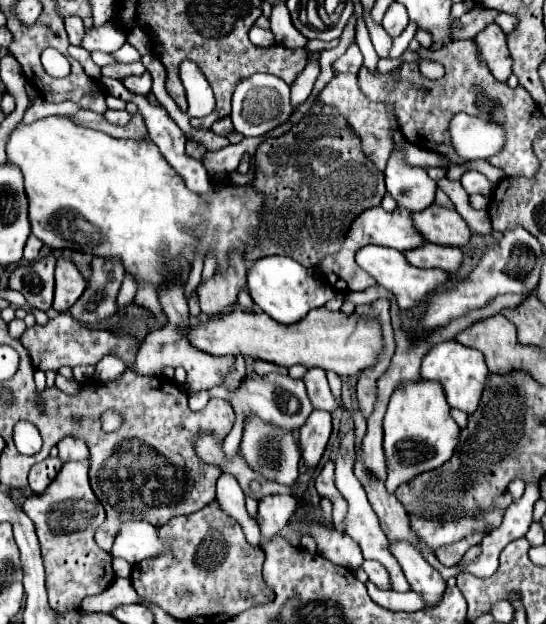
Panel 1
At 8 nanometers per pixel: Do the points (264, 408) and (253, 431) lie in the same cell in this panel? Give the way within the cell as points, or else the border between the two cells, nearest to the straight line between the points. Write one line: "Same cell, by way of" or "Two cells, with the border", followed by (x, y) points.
Two cells, with the border (239, 450), (246, 417), (256, 416), (274, 427), (292, 432)

